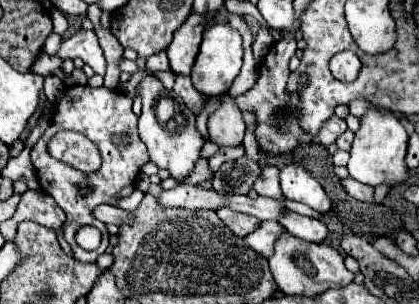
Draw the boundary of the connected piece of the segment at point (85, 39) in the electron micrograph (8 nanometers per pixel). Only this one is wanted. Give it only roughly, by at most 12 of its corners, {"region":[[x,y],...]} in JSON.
{"region":[[79,30],[61,42],[59,58],[79,58],[105,74],[95,30]]}

